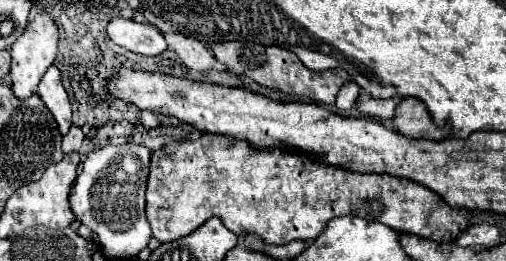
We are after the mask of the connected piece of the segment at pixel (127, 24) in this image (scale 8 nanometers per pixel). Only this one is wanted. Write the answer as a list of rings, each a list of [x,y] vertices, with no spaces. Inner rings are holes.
[[[113,18],[107,26],[107,34],[117,46],[123,46],[125,50],[131,50],[143,56],[157,56],[163,50],[167,50],[165,36],[151,24]]]

